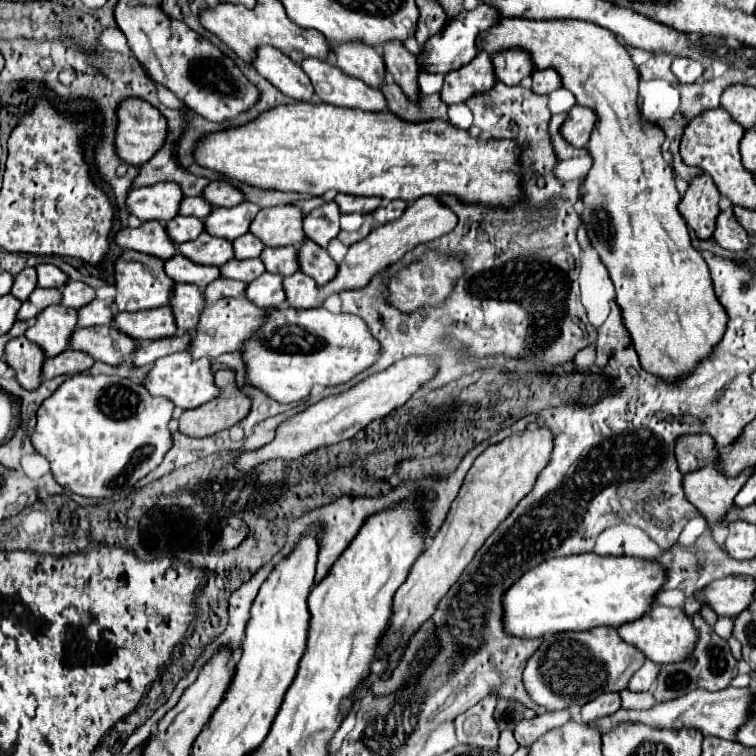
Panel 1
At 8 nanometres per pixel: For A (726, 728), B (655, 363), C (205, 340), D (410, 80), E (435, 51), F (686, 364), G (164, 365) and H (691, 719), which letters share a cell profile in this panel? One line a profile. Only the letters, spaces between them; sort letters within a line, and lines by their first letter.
A H
B F
C
D
E
G

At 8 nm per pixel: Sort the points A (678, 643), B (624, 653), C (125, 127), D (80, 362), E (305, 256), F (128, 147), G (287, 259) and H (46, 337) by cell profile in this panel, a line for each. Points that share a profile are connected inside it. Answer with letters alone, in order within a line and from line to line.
A
B
C F
D
E
G
H

